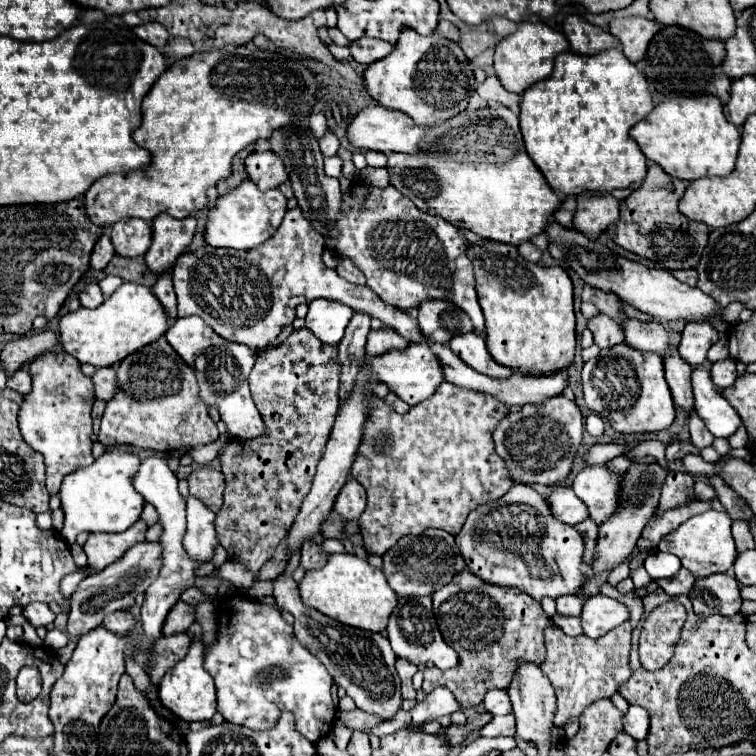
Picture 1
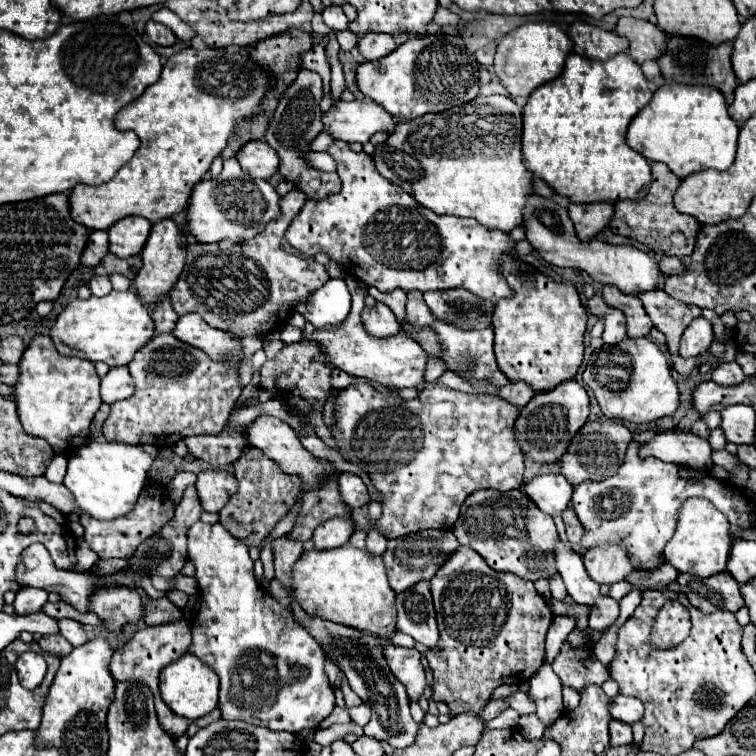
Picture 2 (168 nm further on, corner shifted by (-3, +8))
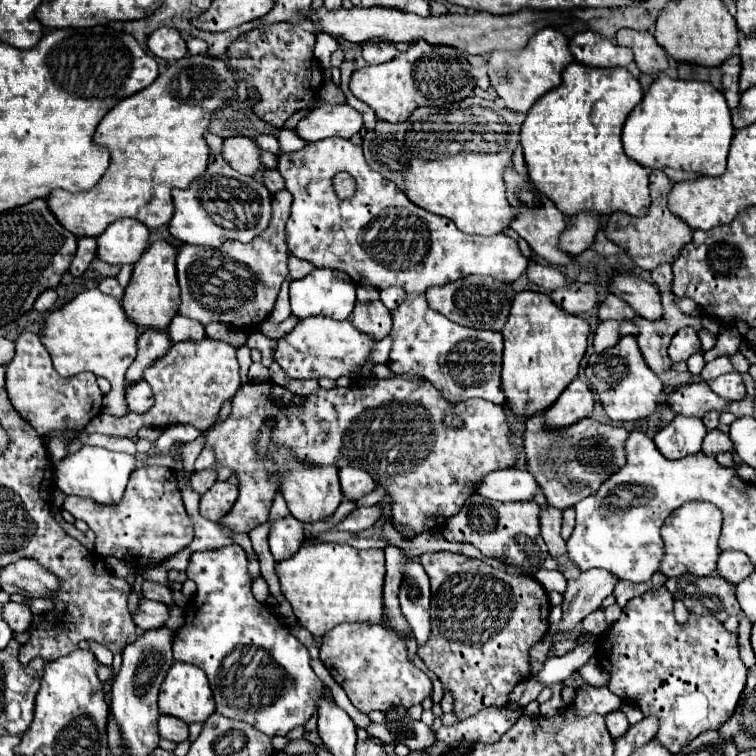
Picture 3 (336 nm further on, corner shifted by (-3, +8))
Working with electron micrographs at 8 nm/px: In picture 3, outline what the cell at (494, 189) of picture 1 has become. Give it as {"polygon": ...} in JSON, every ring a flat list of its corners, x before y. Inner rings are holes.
{"polygon":[[378,120,362,142,366,162,372,170,392,180,416,206,450,218,458,230,478,236,500,234,512,220,512,208,504,196,502,172,512,164,512,152,520,136,506,136,506,148,498,152,454,152,454,156,438,156,438,160,422,160,406,152,406,122,390,124]]}

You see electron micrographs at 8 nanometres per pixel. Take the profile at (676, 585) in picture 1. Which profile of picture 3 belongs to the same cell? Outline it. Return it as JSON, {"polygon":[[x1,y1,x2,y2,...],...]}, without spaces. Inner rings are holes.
{"polygon":[[656,572,656,574,652,576,652,580,642,582,642,584,632,584,632,582,620,580,620,582,616,584,616,588,614,588,614,598,616,598,618,606,624,608,630,598,640,596,642,592,648,592,648,590,652,590,652,588,656,588,656,586,664,586,664,582,666,582,666,578,660,576,660,572]]}

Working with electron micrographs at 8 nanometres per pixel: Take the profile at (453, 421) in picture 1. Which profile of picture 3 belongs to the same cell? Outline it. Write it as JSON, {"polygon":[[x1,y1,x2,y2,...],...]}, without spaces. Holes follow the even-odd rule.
{"polygon":[[396,376,396,378,366,378,362,386,346,386,332,390,320,388,316,394,298,396,290,390,274,384,244,384,232,398,232,414,226,422,212,426,206,430,206,446,212,446,216,452,216,462,220,466,230,466,236,470,240,480,240,496,232,510,220,520,232,532,250,532,252,528,264,524,270,514,270,506,274,496,280,492,280,472,272,460,272,452,280,446,294,452,296,460,304,460,306,464,316,466,356,466,364,468,380,486,388,490,388,500,392,506,392,518,396,524,408,526,414,532,424,532,430,528,432,532,440,532,446,520,460,512,466,498,472,494,472,484,478,478,486,476,492,470,512,468,516,464,516,450,510,444,510,428,506,424,504,408,498,404,490,404,486,400,474,398,460,404,446,402,440,392,424,378,418,376],[454,412,462,418,462,428,448,428,444,424,444,416],[264,420,274,420,272,438,264,456,256,450,256,440,260,434,260,426]]}

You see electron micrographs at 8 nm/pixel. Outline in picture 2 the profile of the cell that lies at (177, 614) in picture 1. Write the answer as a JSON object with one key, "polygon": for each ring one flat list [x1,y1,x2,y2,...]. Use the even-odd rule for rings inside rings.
{"polygon":[[158,598,158,600,150,600,144,606,144,620,148,626,158,626,158,624,166,624,172,620,180,620,182,612,168,600,168,598]]}

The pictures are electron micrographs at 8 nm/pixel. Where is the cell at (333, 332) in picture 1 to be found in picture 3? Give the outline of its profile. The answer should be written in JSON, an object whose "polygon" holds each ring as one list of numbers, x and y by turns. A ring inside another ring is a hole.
{"polygon":[[312,270,306,278,290,282,290,304,292,304,292,314,298,318,322,314,334,320,346,320,356,304,356,286,348,276,342,276,342,272]]}

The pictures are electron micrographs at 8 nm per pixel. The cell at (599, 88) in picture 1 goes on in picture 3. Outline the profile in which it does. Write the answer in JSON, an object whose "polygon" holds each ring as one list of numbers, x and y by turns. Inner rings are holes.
{"polygon":[[572,62,562,72,562,84,546,92,526,114,520,130,520,144,524,148,524,160,530,180,536,188,548,196,564,216,576,216,578,212,612,214,626,212,630,216,644,216,650,206,648,194,648,170,630,160,624,154,620,132,634,110,640,104,644,92,636,78,626,68,590,68]]}

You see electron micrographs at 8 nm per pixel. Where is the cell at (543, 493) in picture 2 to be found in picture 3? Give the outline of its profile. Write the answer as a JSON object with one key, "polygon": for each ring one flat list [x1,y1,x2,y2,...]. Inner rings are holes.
{"polygon":[[504,468,504,470,494,470,486,474,482,480,476,482,474,492,498,500,498,502,510,502,510,500,534,500,534,494,538,490,538,484,534,476,526,470,518,468]]}

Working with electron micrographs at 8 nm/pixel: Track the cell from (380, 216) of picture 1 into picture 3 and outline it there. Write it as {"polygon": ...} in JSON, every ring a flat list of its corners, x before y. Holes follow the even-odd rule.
{"polygon":[[326,138,314,144,306,144,298,152,282,154,278,158,278,172,286,182,286,190,294,196,292,216,286,224,290,252,296,258,314,264,316,268,340,270,348,274,350,280,358,286,368,284,378,290,384,290,388,286,400,286,410,294,410,292,426,292,426,288,430,286,442,286,468,274,484,274,506,282,514,282,528,266,528,258,520,254,516,240,508,238,506,234,494,234,494,236,464,234,456,228,452,220,430,214,412,204,406,198,406,194,396,188,394,182,382,178,366,164,362,148,354,146,350,140],[338,172,348,172,356,180,356,192,348,200,340,200,334,192,332,180]]}

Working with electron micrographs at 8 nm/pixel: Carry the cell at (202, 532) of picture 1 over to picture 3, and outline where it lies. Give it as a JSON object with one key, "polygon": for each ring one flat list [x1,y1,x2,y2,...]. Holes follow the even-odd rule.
{"polygon":[[234,544,220,550,196,552,186,570,188,578,196,582,196,598,186,606,186,622,174,636,174,660,202,668,208,676,216,710,232,720,242,720,268,736,286,736,292,728,304,726,316,712,316,698,322,692,322,682,316,678,308,650,290,634,290,630,260,604,250,590,246,552],[258,648,266,650,258,654]]}

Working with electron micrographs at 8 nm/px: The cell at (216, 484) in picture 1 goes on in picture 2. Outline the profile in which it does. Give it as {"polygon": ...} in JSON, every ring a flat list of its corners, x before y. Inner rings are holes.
{"polygon":[[204,470,198,474,196,490,206,512,220,512,228,498,236,492,238,484,232,472,226,470]]}

